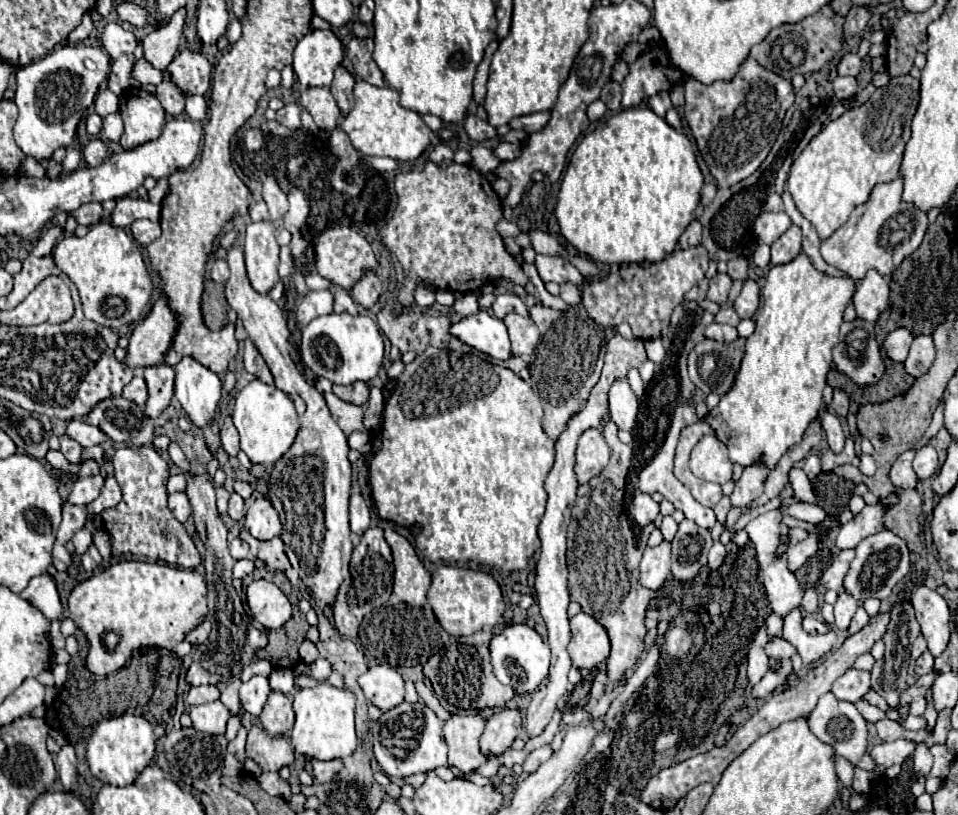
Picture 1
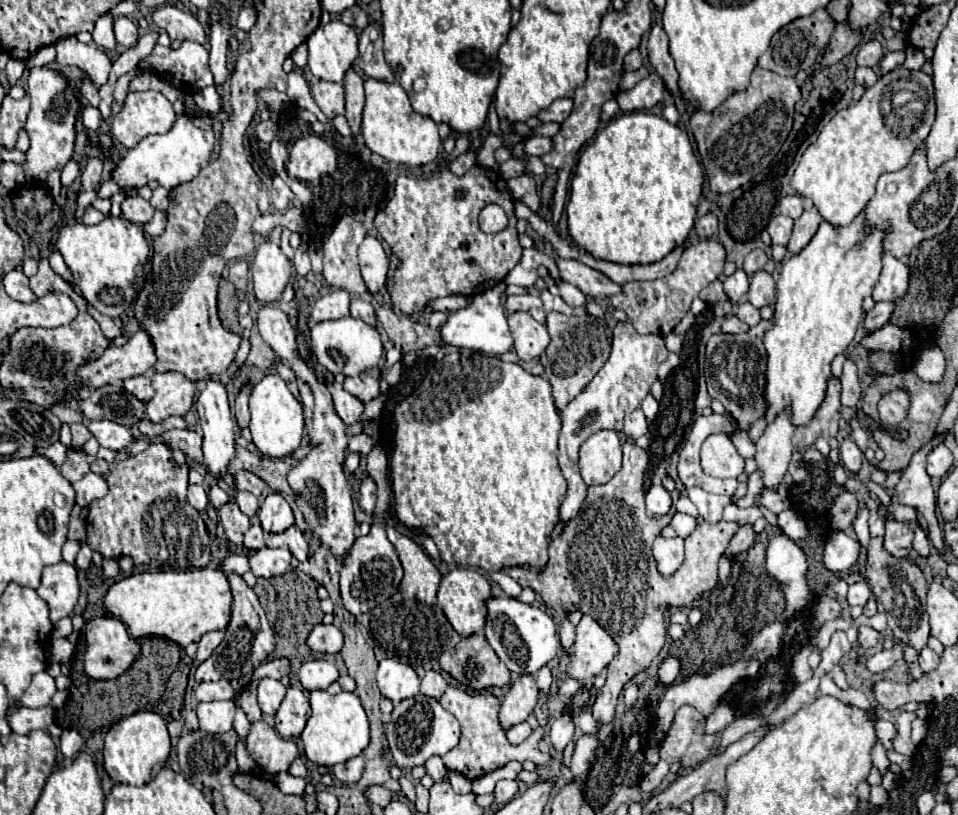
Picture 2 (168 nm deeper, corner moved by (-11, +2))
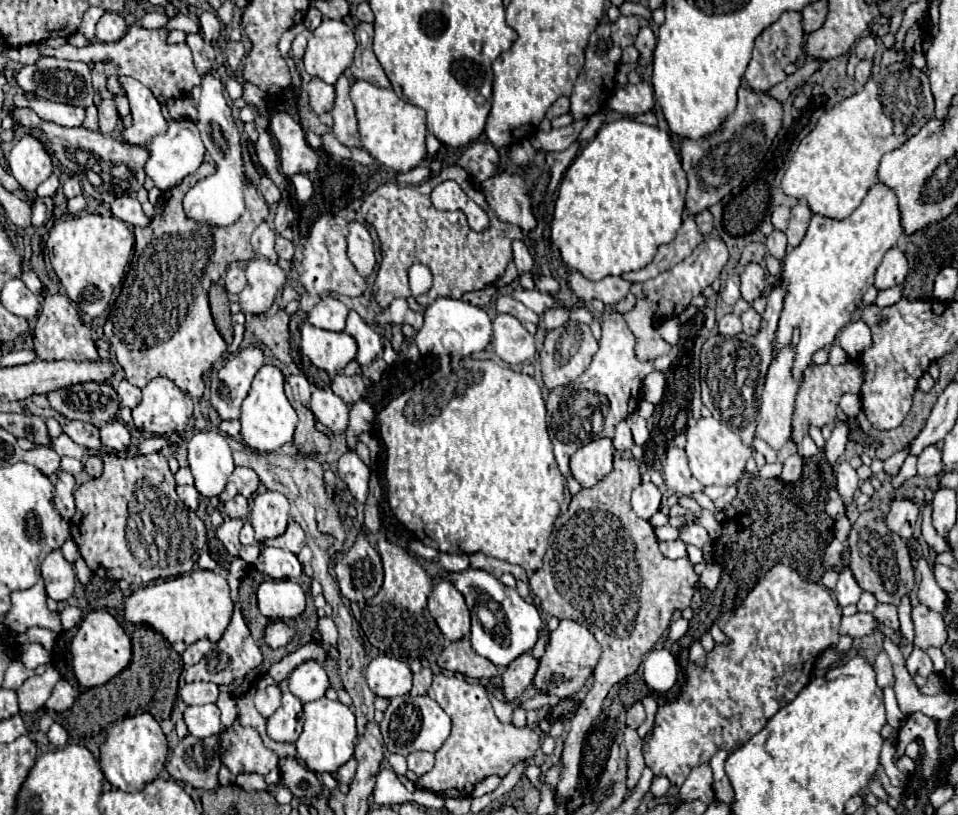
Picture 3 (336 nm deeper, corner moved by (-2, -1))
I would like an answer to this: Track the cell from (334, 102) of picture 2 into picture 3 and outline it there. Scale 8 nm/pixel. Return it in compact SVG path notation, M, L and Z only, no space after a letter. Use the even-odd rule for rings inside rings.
M312 78L308 82L308 100L310 100L310 108L320 116L328 110L332 110L334 106L334 86L322 82L320 78Z

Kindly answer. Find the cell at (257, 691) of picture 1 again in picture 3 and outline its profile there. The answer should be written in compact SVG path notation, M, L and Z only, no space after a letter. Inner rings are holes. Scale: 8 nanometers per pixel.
M274 684L274 686L266 686L264 690L258 690L256 696L254 696L254 702L256 702L256 710L264 716L264 718L270 718L278 706L280 706L280 700L282 700L282 694L280 694L280 688Z

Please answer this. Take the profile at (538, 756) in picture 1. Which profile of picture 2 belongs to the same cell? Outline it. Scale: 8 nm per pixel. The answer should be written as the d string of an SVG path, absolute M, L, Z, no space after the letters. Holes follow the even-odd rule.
M449 687L445 691L445 695L439 699L439 703L457 717L459 725L461 725L461 741L457 747L453 747L449 753L443 755L443 763L447 769L459 771L469 779L477 779L489 771L495 771L499 767L503 767L505 763L517 759L517 761L533 761L537 767L547 765L551 761L549 753L541 753L537 747L537 741L543 735L543 729L535 729L521 745L513 747L509 745L505 731L501 729L499 721L497 721L497 713L499 713L499 699L495 695L491 695L489 691L461 691L457 687Z

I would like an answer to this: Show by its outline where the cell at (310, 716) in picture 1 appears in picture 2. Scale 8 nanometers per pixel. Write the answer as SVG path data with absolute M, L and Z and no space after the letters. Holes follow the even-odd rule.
M313 691L311 711L313 713L301 733L305 745L305 757L309 761L333 767L337 763L345 763L351 757L357 757L369 745L369 721L355 693L341 691L337 695L329 695L327 691Z

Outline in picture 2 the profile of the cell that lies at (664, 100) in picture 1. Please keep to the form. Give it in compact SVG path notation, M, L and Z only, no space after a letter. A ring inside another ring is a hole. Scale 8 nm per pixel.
M653 25L651 33L649 33L649 43L647 43L647 51L649 51L649 63L651 67L663 77L665 81L665 87L671 95L679 95L679 75L677 75L677 69L675 69L675 63L669 55L669 49L667 49L667 35L663 31L661 25Z

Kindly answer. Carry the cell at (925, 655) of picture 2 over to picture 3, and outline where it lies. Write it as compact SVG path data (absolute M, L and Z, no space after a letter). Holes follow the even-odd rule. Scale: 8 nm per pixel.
M920 648L912 650L912 654L906 658L906 666L908 666L908 672L912 676L914 674L920 674L920 676L930 676L932 674L932 660Z

